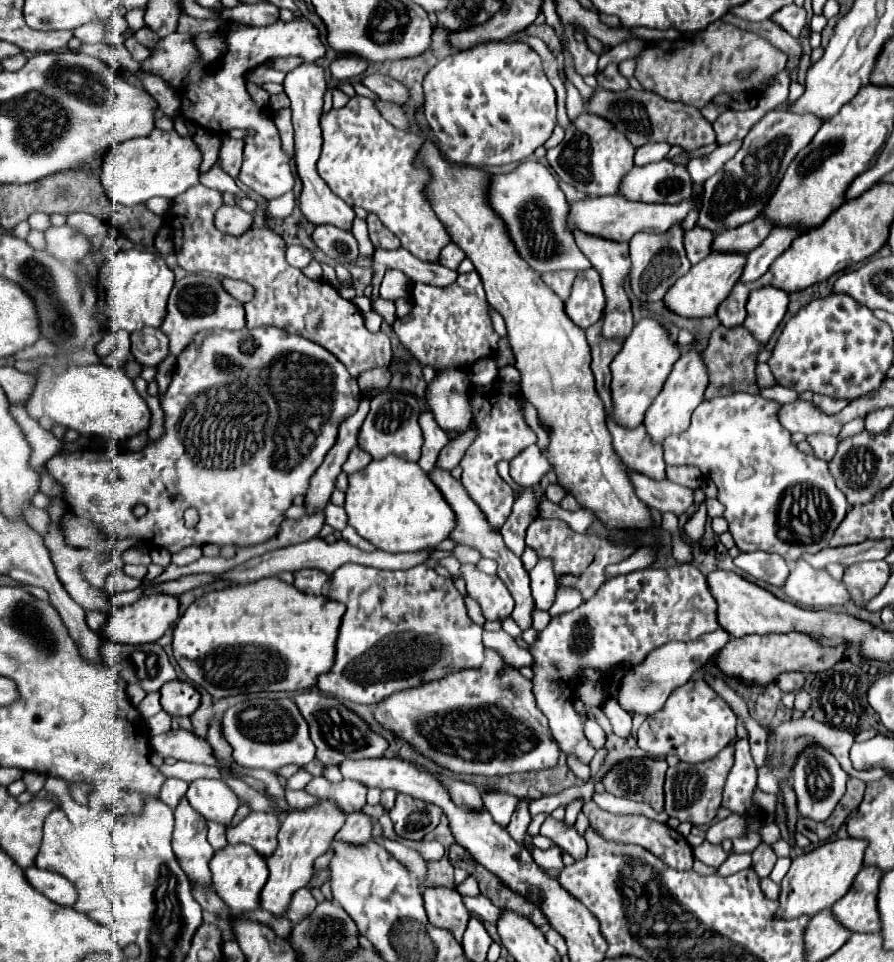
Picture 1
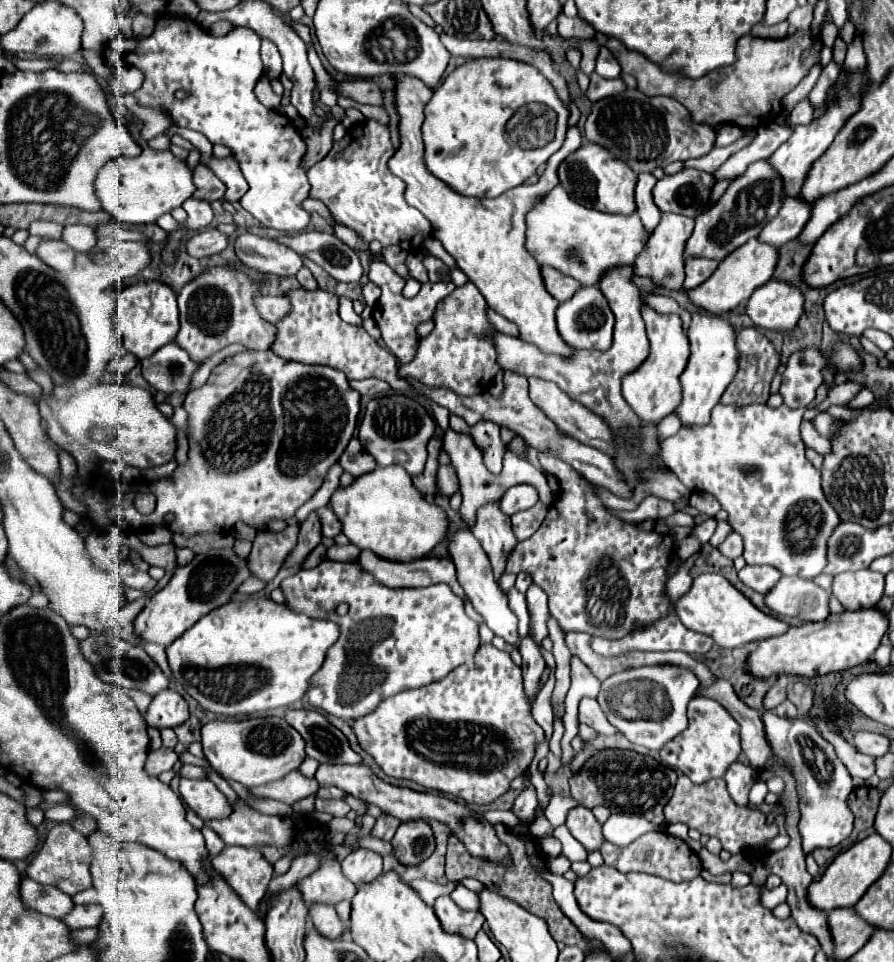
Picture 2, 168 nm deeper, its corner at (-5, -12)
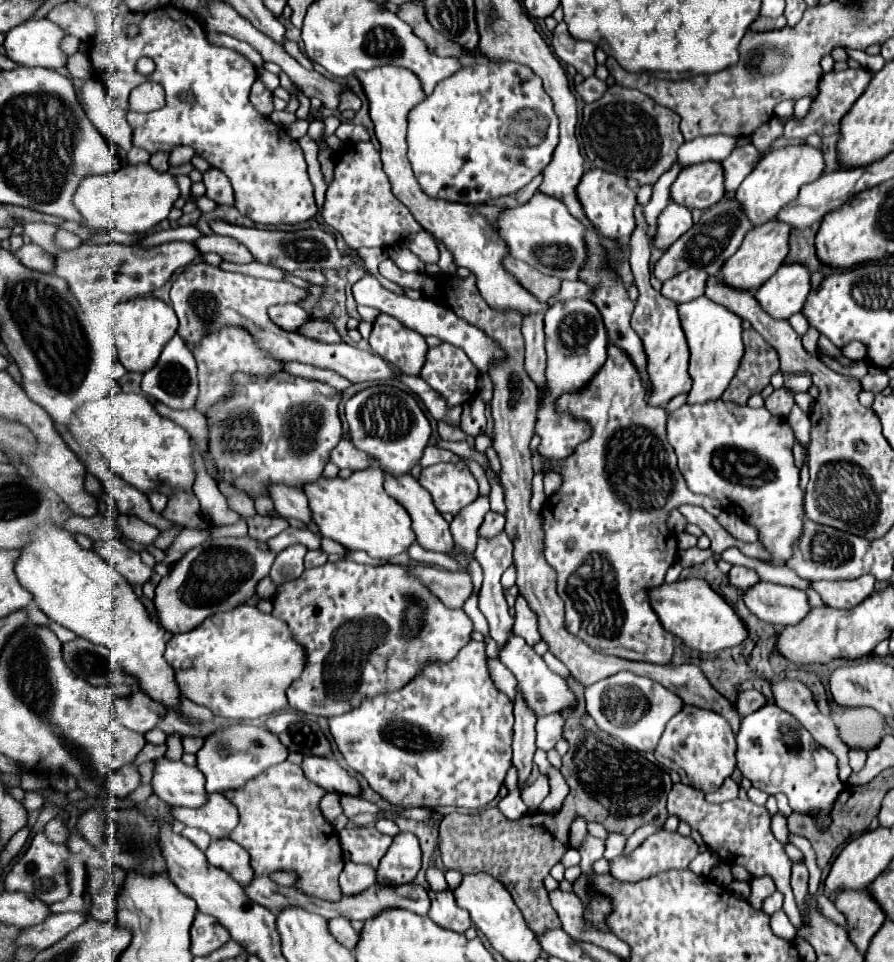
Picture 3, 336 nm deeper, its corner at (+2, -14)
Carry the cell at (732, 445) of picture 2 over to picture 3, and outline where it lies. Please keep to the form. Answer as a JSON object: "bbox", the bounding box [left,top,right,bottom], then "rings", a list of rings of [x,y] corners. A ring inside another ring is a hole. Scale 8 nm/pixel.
{"bbox":[667,400,805,566],"rings":[[[723,400],[695,406],[685,404],[669,414],[667,440],[679,458],[679,468],[689,490],[717,498],[725,512],[733,512],[745,524],[753,526],[759,532],[761,546],[771,554],[767,564],[785,566],[793,556],[793,548],[801,540],[805,526],[805,492],[799,486],[799,468],[795,466],[791,452],[795,436],[789,428],[789,422],[785,418],[773,416],[767,408],[749,408]]]}

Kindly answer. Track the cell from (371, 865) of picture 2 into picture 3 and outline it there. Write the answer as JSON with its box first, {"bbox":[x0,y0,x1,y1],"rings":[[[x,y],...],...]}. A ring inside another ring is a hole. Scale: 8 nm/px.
{"bbox":[339,862,375,894],"rings":[[[347,862],[343,868],[343,874],[339,878],[341,892],[345,892],[345,894],[363,892],[373,882],[375,882],[375,868],[365,866],[365,864],[355,864],[355,862]]]}

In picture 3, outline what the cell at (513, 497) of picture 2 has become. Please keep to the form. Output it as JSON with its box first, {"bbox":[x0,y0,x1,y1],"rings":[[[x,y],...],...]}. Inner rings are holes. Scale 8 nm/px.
{"bbox":[479,512,505,538],"rings":[[[489,512],[489,514],[485,516],[481,528],[479,528],[479,534],[491,538],[491,536],[499,534],[499,532],[503,530],[503,526],[505,526],[505,516],[499,514],[499,512]]]}

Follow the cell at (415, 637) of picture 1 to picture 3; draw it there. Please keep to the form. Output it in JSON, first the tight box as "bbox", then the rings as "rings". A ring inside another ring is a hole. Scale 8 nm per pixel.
{"bbox":[273,560,473,718],"rings":[[[351,560],[341,562],[327,562],[317,568],[305,570],[297,580],[289,584],[277,586],[273,602],[273,616],[285,620],[297,638],[307,650],[307,664],[305,672],[299,680],[295,680],[289,690],[289,706],[315,716],[333,718],[357,708],[365,698],[395,692],[403,688],[405,682],[413,680],[425,664],[437,664],[445,660],[453,660],[457,652],[471,642],[473,622],[461,608],[447,608],[433,596],[417,578],[407,574],[405,566],[399,564],[385,564],[385,566],[369,566],[357,564]],[[409,594],[417,596],[421,604],[425,604],[425,612],[421,614],[423,626],[421,630],[403,630],[405,626],[405,604],[409,604]]]}

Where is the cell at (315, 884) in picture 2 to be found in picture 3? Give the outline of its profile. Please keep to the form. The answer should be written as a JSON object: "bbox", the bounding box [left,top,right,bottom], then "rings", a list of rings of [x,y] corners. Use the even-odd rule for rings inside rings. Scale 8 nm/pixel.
{"bbox":[223,762,343,902],"rings":[[[281,762],[267,768],[243,788],[223,794],[239,808],[239,826],[233,830],[231,838],[251,854],[255,874],[269,876],[277,870],[293,870],[297,874],[297,890],[331,902],[341,900],[339,874],[343,868],[343,852],[339,834],[319,810],[319,800],[325,790],[309,782],[301,766]]]}

